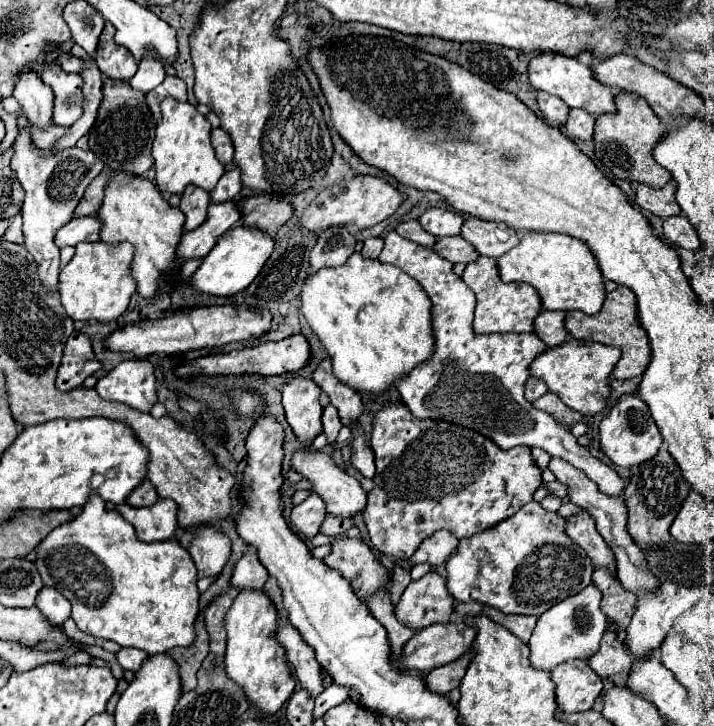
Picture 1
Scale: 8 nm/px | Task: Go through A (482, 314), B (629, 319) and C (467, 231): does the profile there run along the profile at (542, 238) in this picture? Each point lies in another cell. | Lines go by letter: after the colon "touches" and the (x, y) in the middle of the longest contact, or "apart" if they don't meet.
A: touches (518, 281)
B: touches (585, 311)
C: touches (510, 248)

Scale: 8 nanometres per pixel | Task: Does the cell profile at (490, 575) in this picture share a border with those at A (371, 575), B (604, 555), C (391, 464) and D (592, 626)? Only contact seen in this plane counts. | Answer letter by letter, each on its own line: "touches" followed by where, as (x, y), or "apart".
A: apart
B: touches (578, 545)
C: touches (496, 523)
D: touches (563, 599)

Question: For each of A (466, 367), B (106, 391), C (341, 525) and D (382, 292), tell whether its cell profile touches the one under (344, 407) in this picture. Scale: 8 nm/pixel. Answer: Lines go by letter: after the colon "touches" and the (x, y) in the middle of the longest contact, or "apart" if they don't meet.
A: apart
B: apart
C: apart
D: touches (339, 379)

